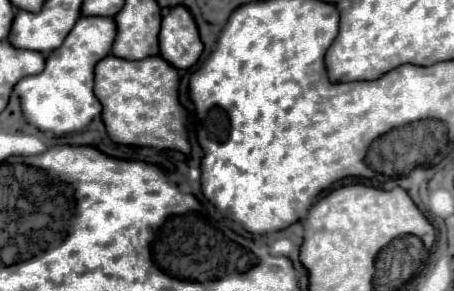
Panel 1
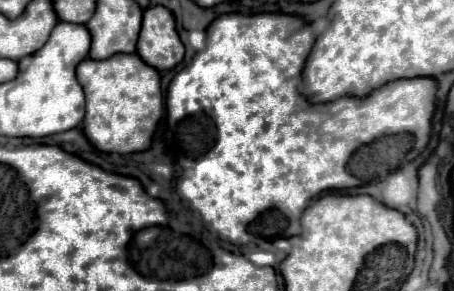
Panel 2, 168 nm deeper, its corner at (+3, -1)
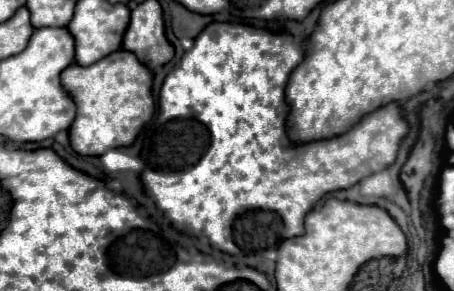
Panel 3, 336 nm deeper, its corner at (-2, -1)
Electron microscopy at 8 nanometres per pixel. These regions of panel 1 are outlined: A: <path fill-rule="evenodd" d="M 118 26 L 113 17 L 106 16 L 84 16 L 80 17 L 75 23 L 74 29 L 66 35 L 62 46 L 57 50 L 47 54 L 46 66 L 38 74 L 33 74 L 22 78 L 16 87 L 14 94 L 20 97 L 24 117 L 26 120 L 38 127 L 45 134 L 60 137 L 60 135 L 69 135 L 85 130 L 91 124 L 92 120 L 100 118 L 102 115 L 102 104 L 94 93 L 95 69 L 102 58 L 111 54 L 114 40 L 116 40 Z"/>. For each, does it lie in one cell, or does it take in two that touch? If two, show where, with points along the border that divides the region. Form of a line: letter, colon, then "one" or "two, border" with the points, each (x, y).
A: one

